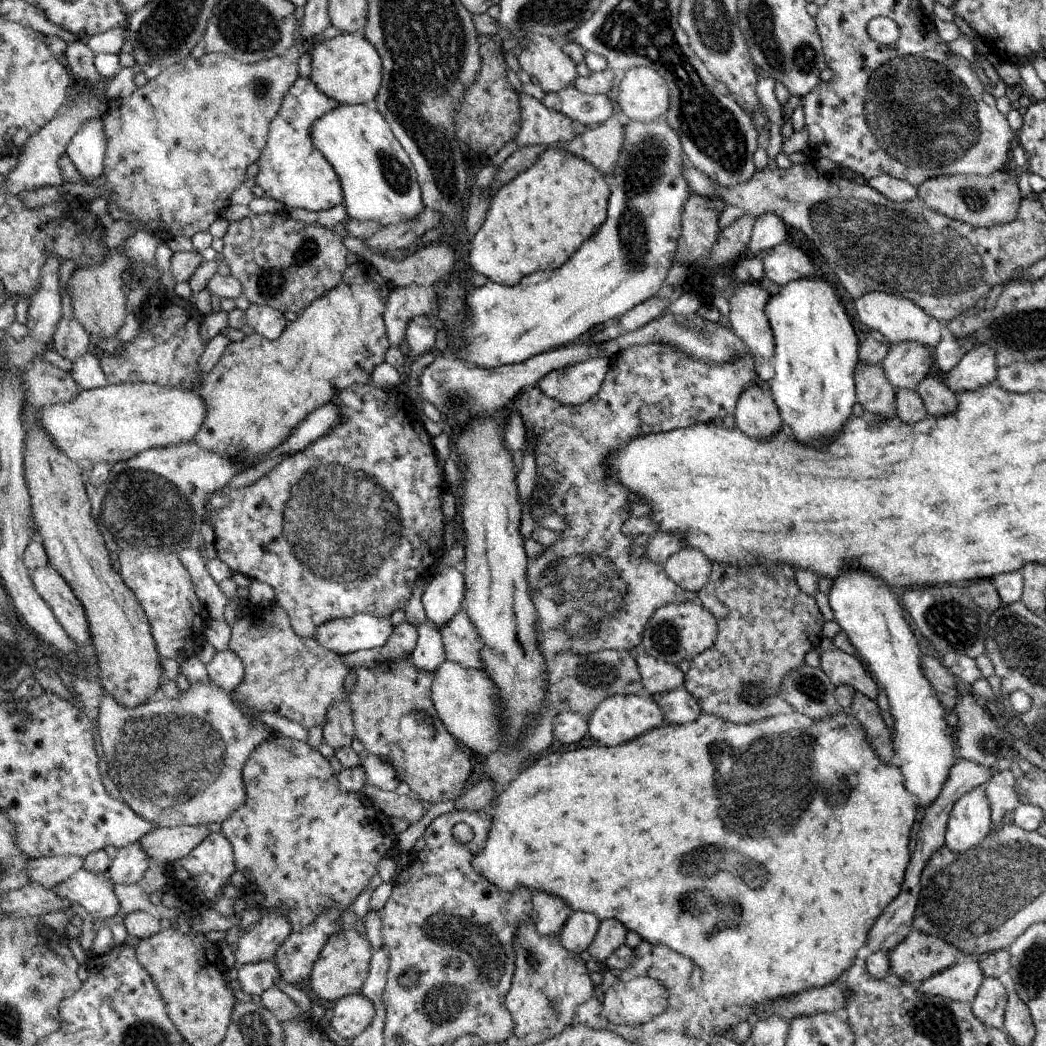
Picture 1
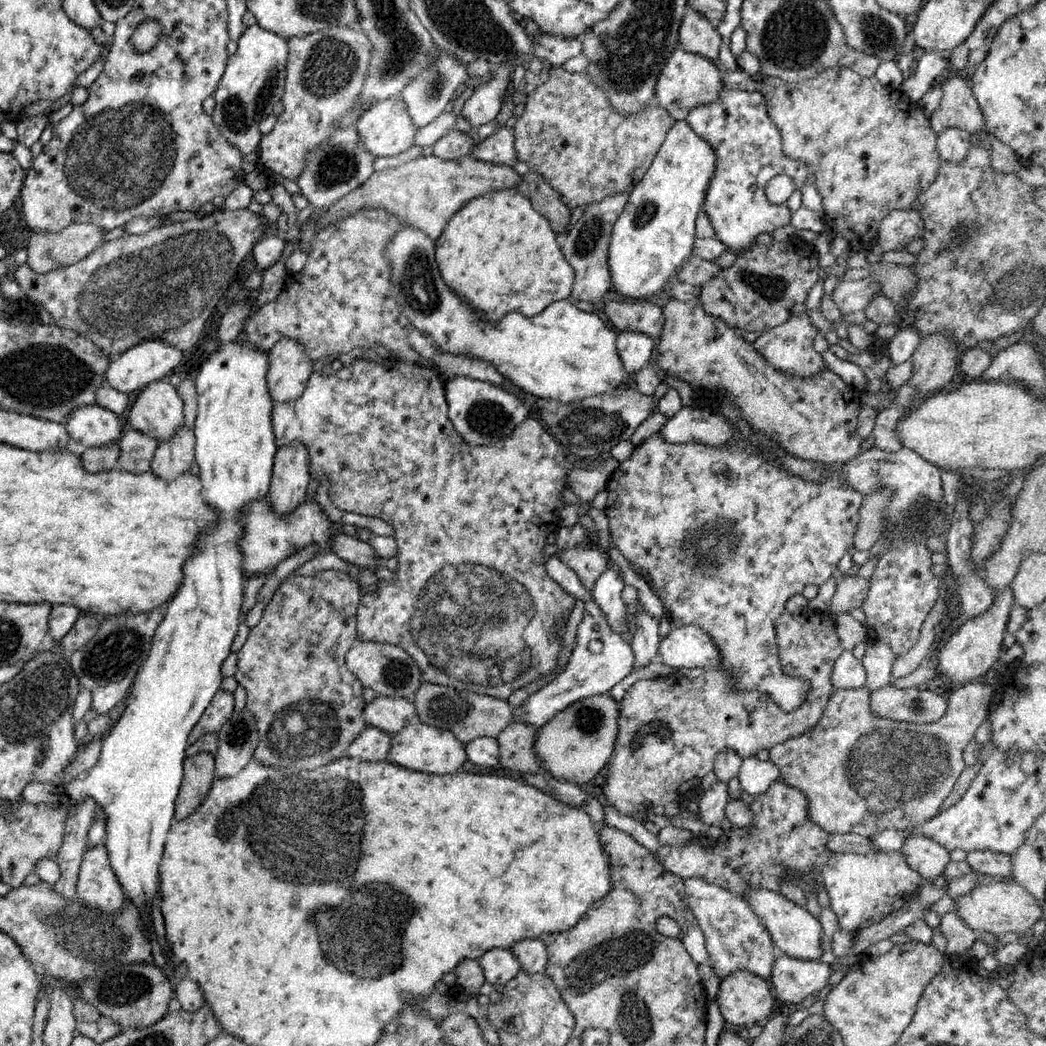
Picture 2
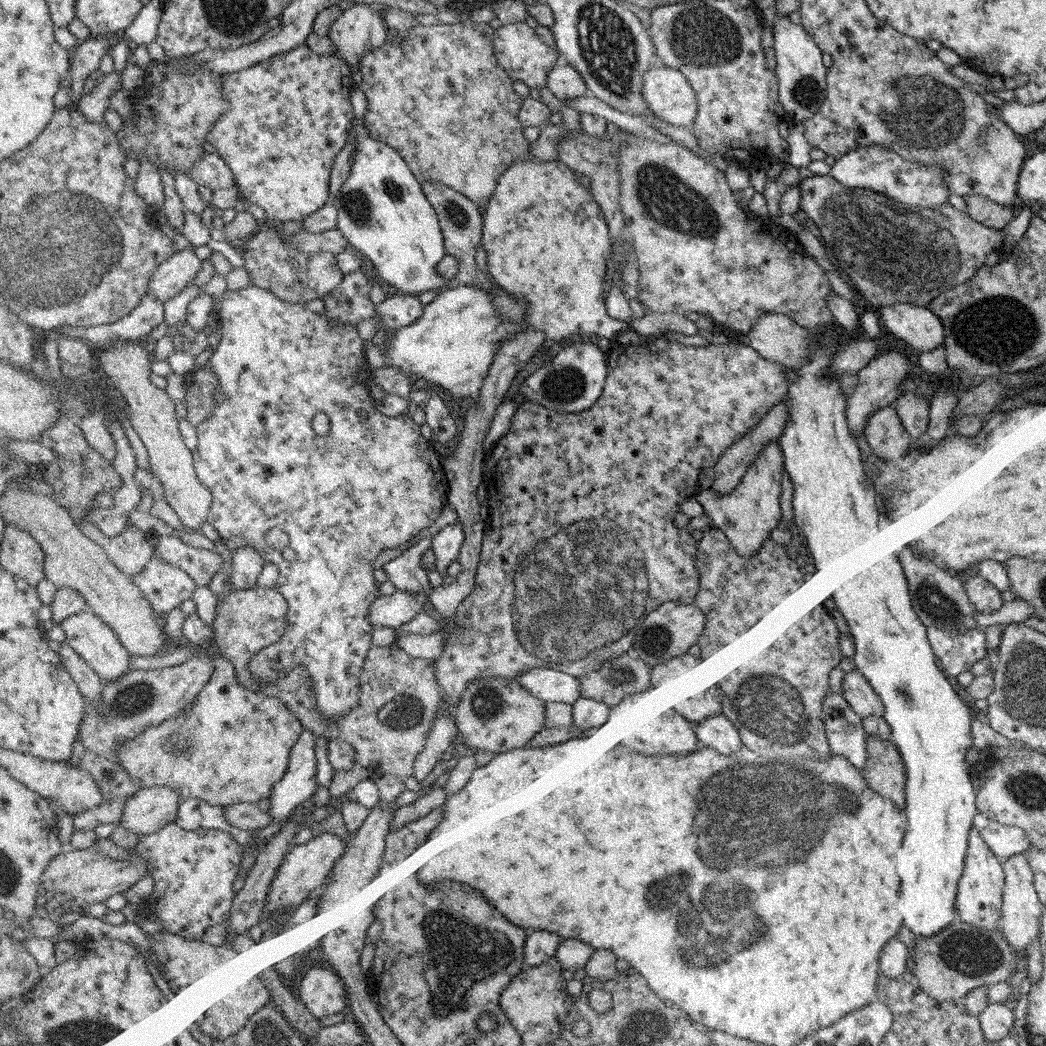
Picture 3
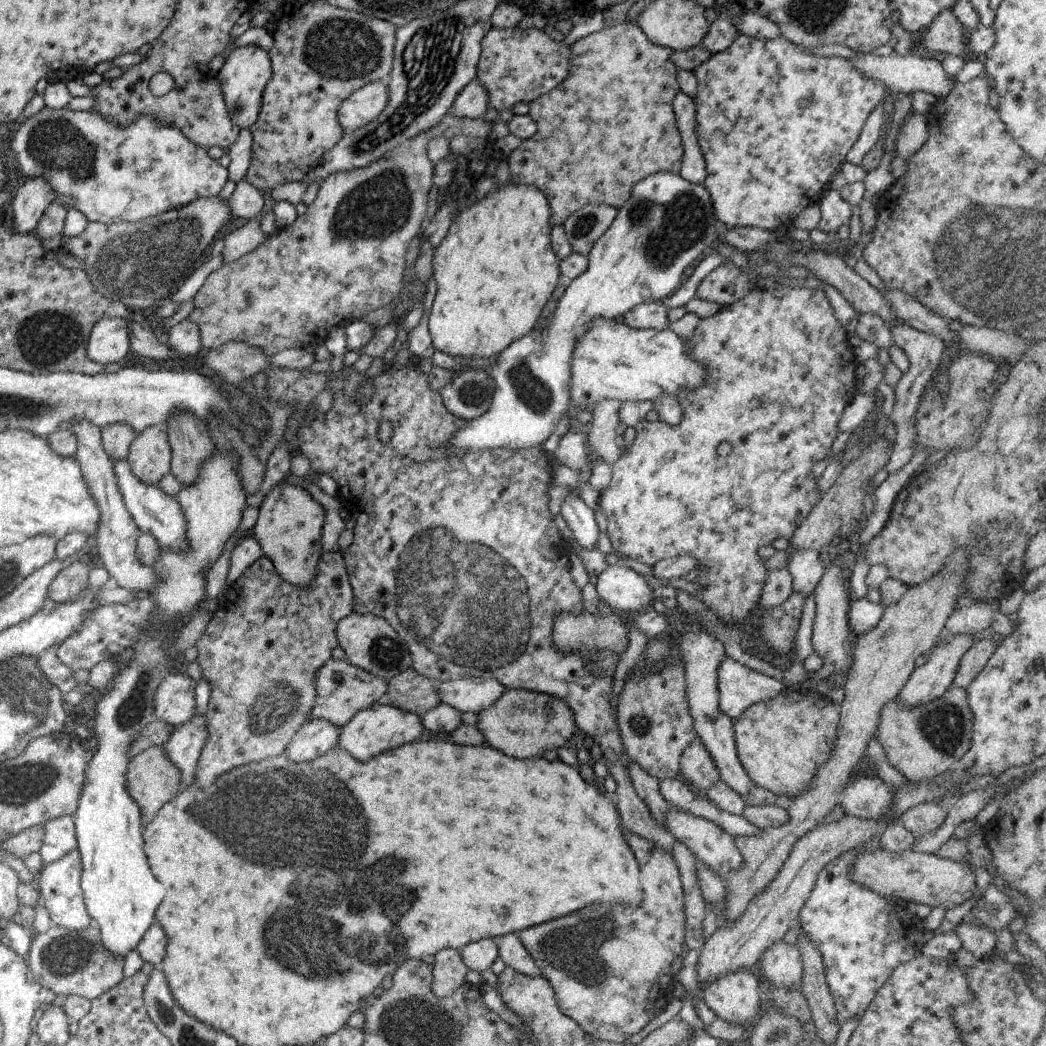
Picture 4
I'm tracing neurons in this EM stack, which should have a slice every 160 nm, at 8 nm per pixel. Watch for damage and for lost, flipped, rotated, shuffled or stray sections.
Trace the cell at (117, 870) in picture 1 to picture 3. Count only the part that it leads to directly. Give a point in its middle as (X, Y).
(149, 812)

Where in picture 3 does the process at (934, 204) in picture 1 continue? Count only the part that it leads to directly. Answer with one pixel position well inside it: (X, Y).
(994, 215)

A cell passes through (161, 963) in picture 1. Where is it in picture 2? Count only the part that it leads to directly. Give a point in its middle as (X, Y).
(872, 1004)

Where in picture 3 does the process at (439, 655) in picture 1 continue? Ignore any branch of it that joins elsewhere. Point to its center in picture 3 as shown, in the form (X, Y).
(409, 578)

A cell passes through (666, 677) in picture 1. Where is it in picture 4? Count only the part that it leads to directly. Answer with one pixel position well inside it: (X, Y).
(342, 689)

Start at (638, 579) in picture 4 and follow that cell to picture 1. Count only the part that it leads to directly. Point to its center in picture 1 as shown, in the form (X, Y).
(362, 632)

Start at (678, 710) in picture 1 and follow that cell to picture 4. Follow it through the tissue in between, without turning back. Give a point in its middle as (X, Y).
(315, 737)

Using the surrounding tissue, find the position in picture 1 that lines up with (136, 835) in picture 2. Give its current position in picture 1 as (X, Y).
(931, 795)

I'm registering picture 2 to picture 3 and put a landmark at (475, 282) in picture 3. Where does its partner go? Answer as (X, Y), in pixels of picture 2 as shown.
(569, 316)

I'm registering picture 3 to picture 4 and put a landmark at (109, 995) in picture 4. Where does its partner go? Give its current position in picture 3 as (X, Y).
(940, 1001)

